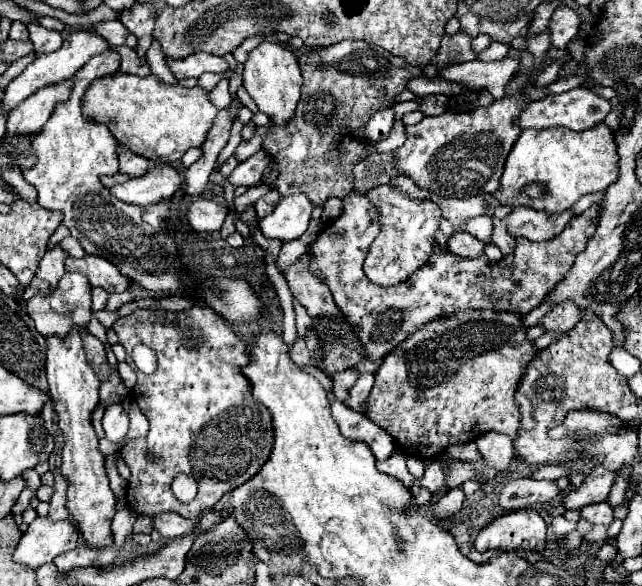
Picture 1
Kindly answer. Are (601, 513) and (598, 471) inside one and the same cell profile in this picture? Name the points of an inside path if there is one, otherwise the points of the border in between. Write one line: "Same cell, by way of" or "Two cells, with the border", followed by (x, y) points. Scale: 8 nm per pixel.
Two cells, with the border (579, 511), (581, 510), (581, 508), (584, 508), (585, 506), (590, 506), (591, 504), (598, 504), (599, 502), (607, 501)

